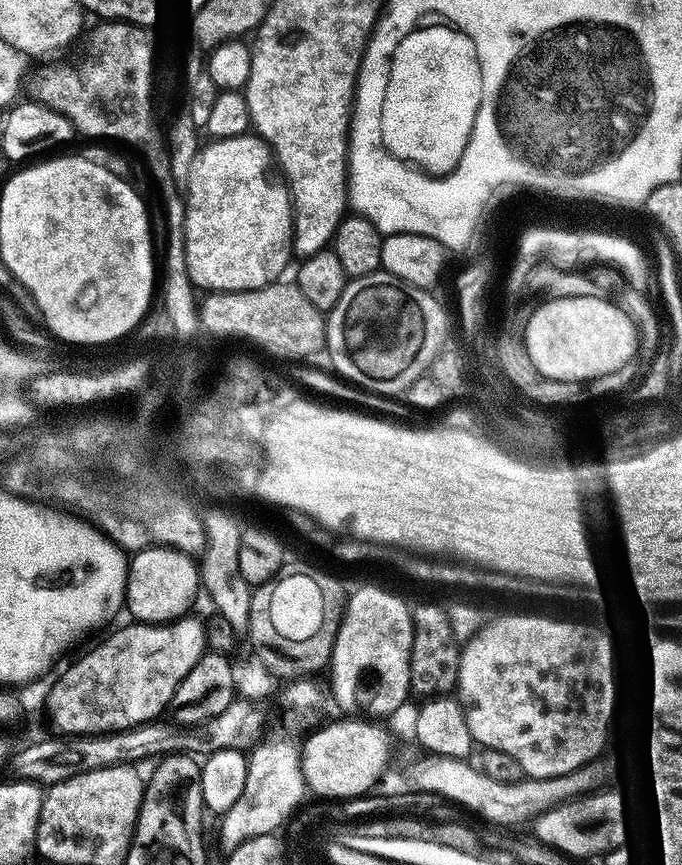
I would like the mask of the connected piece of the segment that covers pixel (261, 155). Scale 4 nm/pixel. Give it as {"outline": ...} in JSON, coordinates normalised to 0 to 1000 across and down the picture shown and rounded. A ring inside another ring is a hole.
{"outline":[[[359,155],[345,157],[331,162],[311,162],[305,168],[295,170],[282,182],[282,187],[276,192],[273,205],[273,230],[270,234],[270,273],[273,312],[283,329],[289,334],[301,333],[301,339],[314,338],[365,338],[389,333],[393,328],[403,328],[412,323],[416,309],[422,305],[422,299],[430,299],[428,289],[428,228],[422,221],[421,212],[409,202],[397,203],[393,198],[402,194],[402,182],[390,163],[383,162],[374,155]]]}

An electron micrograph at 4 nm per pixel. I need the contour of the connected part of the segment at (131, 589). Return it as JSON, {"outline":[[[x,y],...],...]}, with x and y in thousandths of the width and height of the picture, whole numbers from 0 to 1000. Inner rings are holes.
{"outline":[[[221,631],[201,637],[188,647],[188,671],[182,674],[182,698],[195,718],[208,721],[251,721],[283,706],[287,683],[295,683],[290,652],[274,637]]]}

